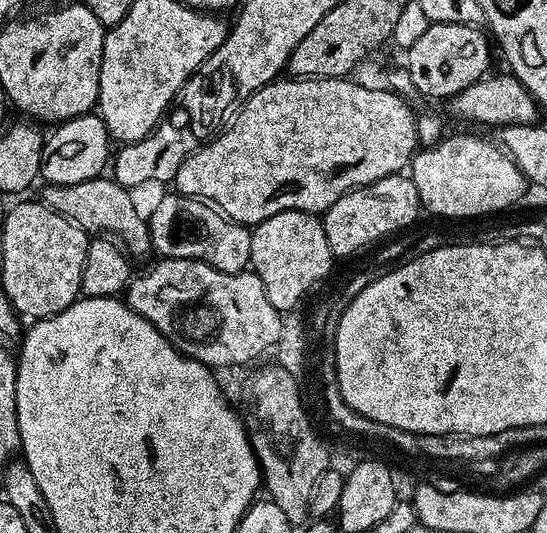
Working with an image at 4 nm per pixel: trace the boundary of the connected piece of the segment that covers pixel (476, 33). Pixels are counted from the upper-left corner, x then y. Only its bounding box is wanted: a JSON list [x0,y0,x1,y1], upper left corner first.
[407,22,491,99]

